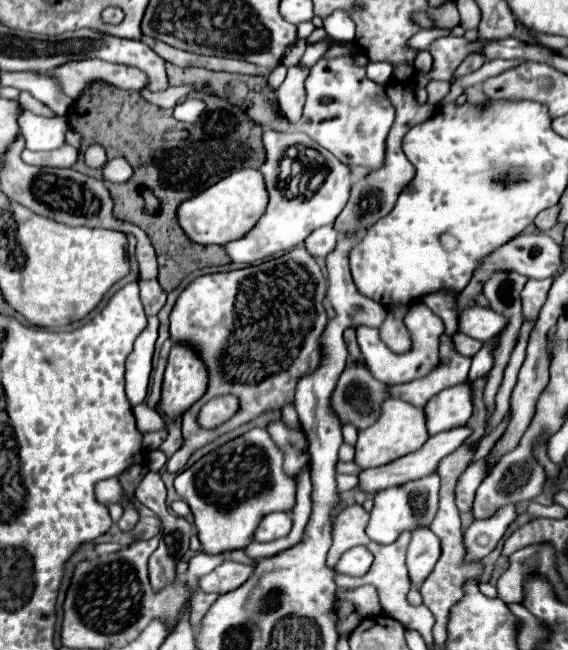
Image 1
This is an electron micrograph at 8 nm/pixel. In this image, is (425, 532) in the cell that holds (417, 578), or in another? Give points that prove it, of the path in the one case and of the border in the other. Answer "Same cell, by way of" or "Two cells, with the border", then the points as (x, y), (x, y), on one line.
Same cell, by way of (411, 560)

